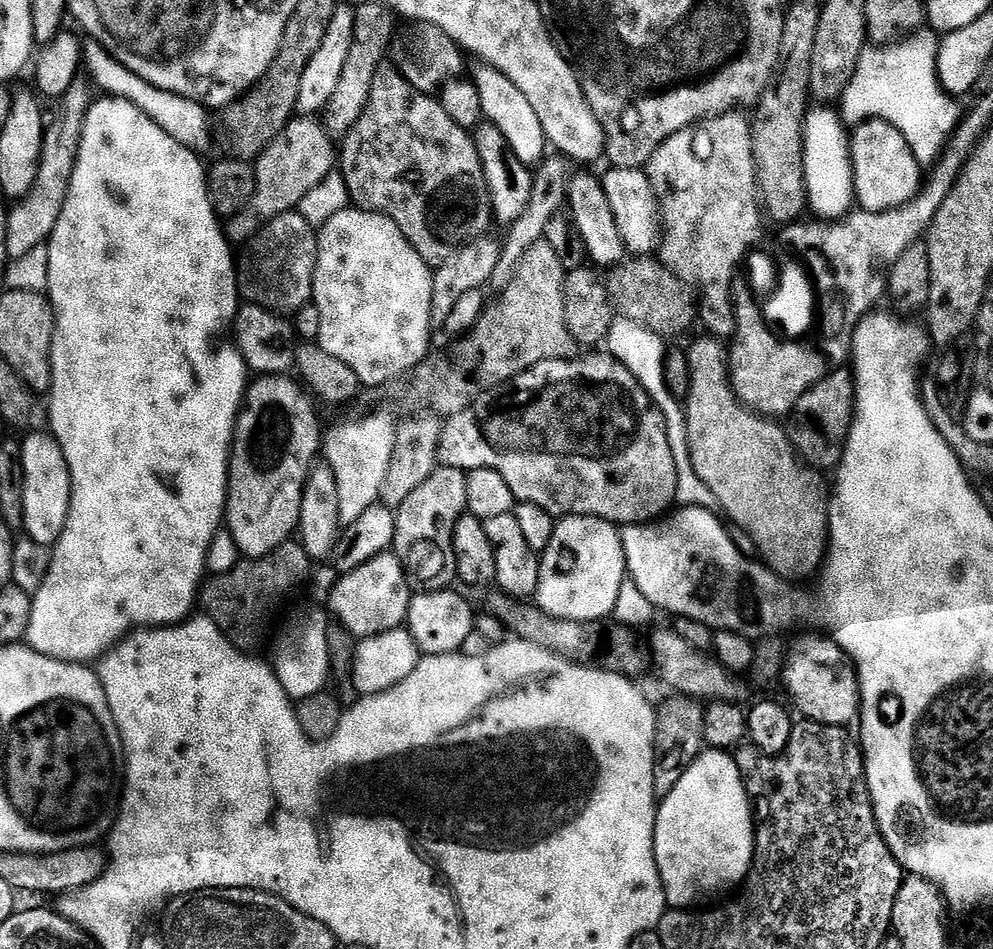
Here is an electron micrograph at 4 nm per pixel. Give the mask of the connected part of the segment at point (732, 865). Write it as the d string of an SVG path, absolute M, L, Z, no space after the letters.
M704 750L697 756L696 761L678 778L678 786L670 790L670 794L659 801L656 809L656 829L654 830L654 854L656 855L656 865L658 874L662 878L664 893L668 899L668 908L672 910L692 910L697 906L704 906L707 900L712 900L715 896L720 896L723 892L728 892L731 888L739 889L747 881L748 872L752 868L752 859L756 853L756 825L754 823L754 813L750 803L748 792L744 788L744 782L740 774L740 767L735 759L727 751Z

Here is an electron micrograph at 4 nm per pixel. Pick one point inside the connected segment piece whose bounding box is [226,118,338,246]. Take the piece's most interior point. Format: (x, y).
(302, 155)

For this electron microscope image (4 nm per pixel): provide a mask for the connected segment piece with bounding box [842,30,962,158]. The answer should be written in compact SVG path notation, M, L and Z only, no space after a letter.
M917 30L887 46L877 47L872 57L858 64L856 73L842 92L843 115L849 121L890 122L890 126L904 135L918 158L938 155L952 132L954 136L959 129L962 119L962 112L956 109L957 101L940 87L940 78L936 75L941 37L935 31L924 31Z

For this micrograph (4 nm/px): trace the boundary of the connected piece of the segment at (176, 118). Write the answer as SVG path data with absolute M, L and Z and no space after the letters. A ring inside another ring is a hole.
M98 56L94 60L86 64L89 68L93 80L111 97L119 97L121 93L127 96L127 100L151 117L158 126L162 126L162 130L166 130L166 134L174 137L179 144L184 144L193 150L201 150L208 144L208 116L201 105L193 104L192 101L185 99L183 96L174 95L160 88L156 88L140 76L134 75L124 67L122 63L114 58L109 58L104 62L103 58ZM120 90L124 92L120 92Z

